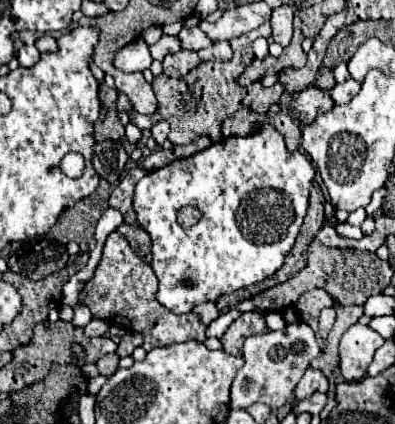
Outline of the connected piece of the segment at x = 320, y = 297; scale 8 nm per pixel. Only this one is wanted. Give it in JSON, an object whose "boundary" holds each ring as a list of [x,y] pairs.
{"boundary":[[[310,290],[300,296],[296,310],[300,312],[300,320],[306,322],[318,334],[318,314],[326,306],[334,306],[332,298],[324,290]]]}

